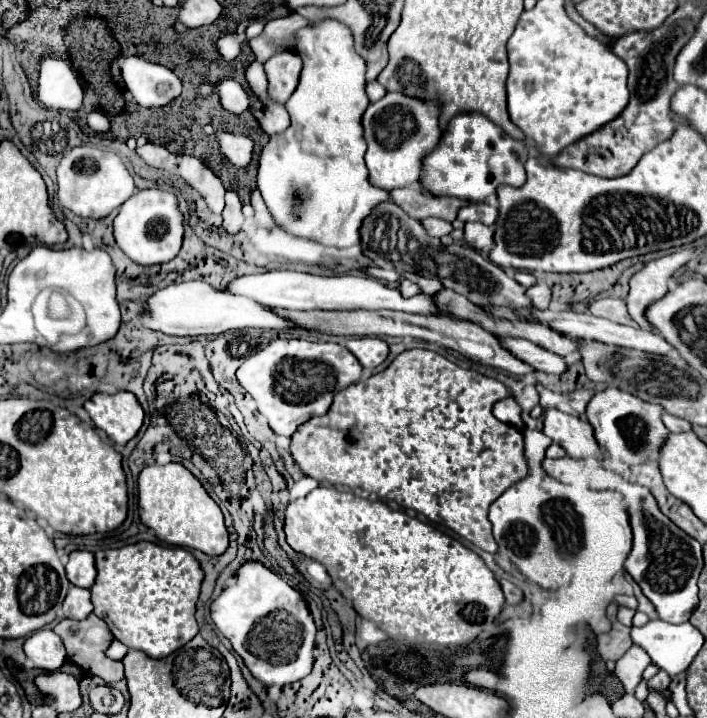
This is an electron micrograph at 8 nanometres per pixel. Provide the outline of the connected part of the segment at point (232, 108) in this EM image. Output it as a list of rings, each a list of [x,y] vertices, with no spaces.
[[[223,80],[215,88],[217,88],[217,94],[219,94],[225,110],[229,110],[233,114],[241,114],[241,112],[249,110],[249,106],[251,106],[249,94],[243,90],[243,86],[239,82]]]

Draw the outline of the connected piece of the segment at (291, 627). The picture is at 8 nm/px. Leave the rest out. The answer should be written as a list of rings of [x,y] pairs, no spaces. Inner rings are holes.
[[[255,560],[241,564],[235,578],[237,582],[227,586],[209,606],[217,630],[265,686],[285,686],[305,678],[313,666],[317,628],[303,596]]]

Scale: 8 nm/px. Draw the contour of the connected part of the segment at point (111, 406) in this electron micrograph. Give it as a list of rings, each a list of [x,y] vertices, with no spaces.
[[[131,392],[93,394],[85,402],[93,424],[115,444],[127,444],[143,426],[143,408]]]

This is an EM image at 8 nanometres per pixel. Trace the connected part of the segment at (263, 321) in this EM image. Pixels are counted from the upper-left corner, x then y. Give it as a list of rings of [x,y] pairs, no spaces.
[[[203,280],[171,284],[167,288],[157,290],[147,298],[147,304],[141,314],[141,324],[149,330],[159,330],[169,336],[213,336],[227,330],[241,328],[291,328],[301,330],[299,326],[291,326],[291,322],[283,322],[283,318],[275,318],[267,306],[259,306],[243,296],[231,296],[215,290],[211,284]]]

